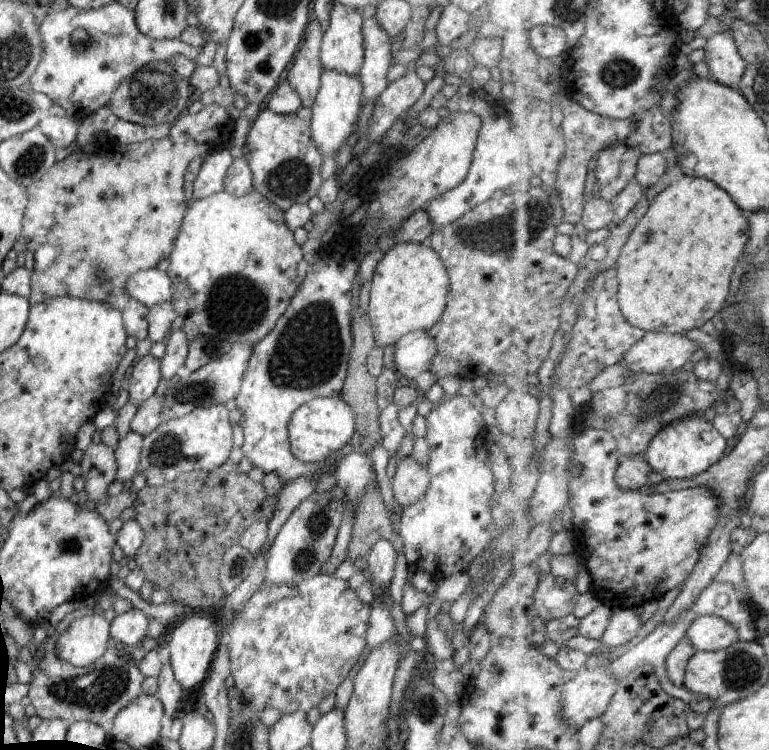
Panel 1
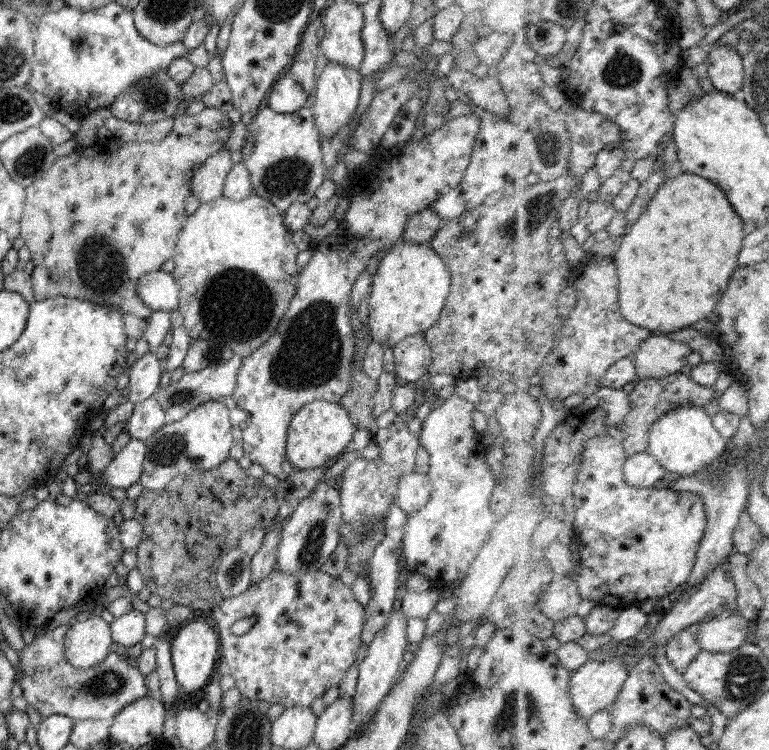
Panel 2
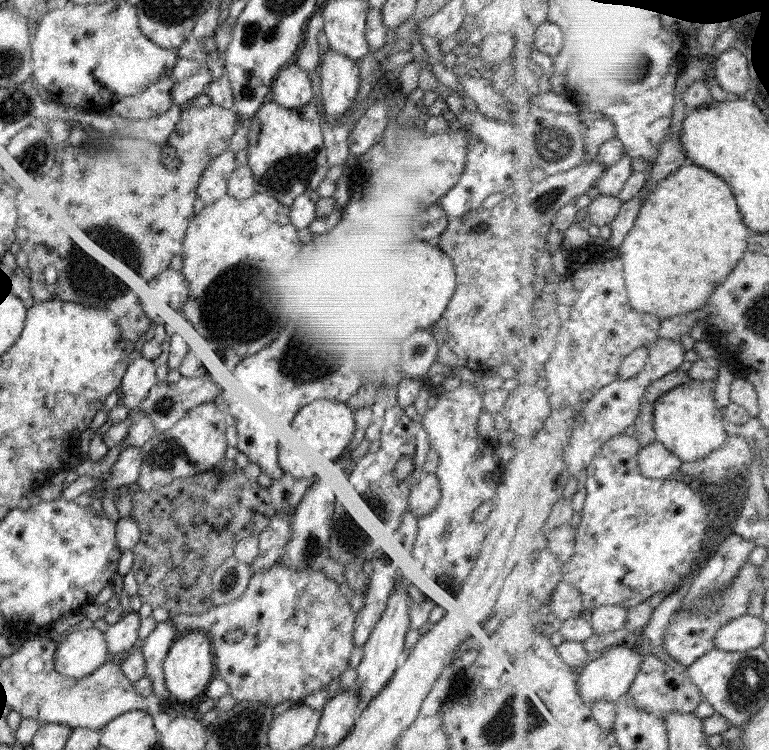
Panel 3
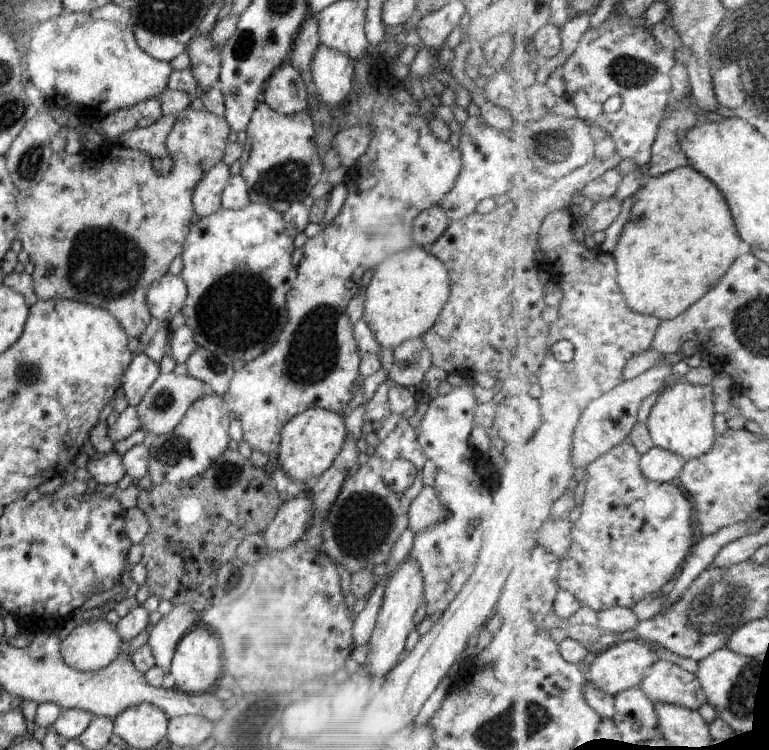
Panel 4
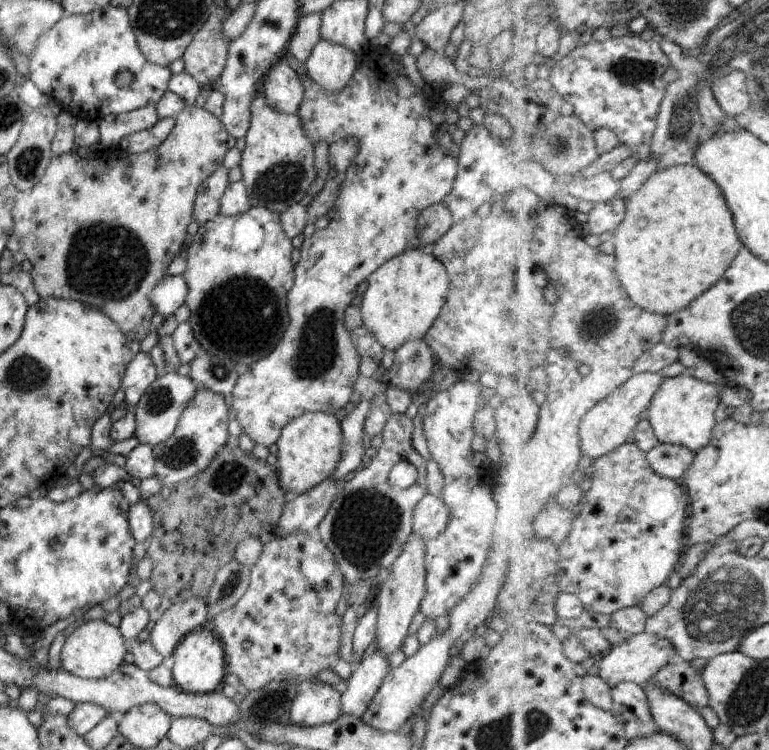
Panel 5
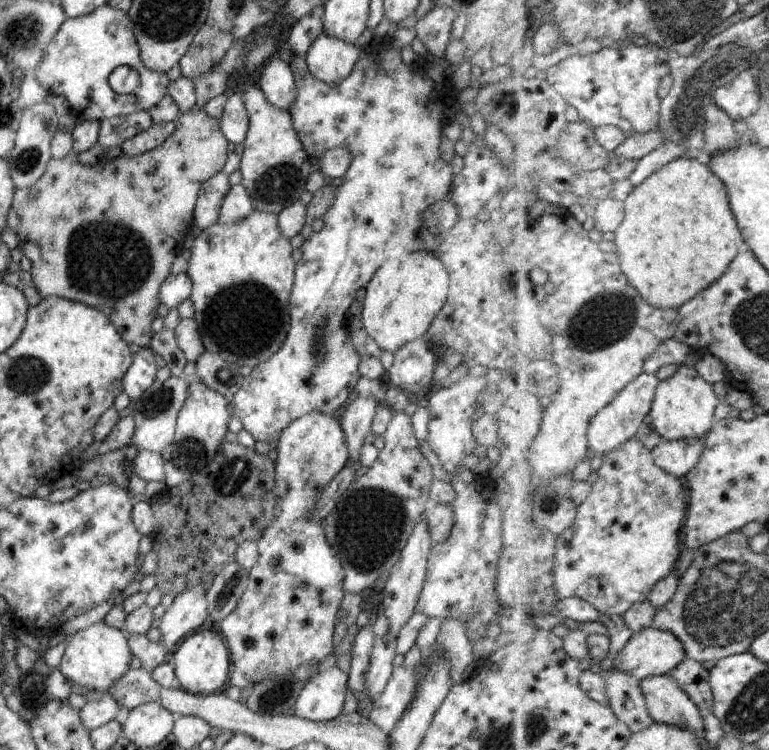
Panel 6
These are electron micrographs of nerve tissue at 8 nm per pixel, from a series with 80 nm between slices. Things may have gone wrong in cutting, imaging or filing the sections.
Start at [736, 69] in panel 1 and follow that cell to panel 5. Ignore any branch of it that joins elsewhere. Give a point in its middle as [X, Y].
[731, 92]

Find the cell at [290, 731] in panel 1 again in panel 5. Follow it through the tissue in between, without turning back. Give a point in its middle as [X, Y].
[321, 704]

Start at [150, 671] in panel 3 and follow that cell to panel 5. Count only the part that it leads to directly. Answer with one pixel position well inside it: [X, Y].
[182, 617]

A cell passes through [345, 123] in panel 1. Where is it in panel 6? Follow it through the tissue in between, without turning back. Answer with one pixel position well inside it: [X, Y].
[327, 60]

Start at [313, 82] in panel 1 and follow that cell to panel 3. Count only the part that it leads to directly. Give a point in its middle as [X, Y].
[309, 55]

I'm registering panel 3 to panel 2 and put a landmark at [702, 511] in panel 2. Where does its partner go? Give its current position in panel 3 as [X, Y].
[707, 506]

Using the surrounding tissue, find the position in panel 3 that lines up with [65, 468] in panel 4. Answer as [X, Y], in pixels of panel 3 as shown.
[61, 472]

